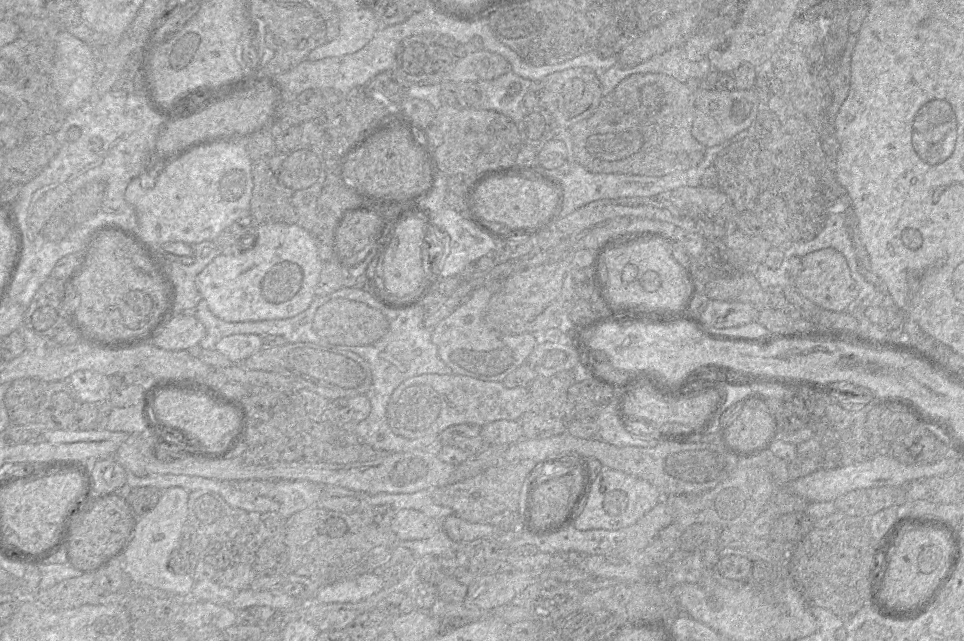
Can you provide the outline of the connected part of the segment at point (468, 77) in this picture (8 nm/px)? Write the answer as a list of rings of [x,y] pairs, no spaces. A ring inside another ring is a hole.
[[[485,49],[461,58],[448,74],[456,84],[495,79],[510,71],[509,62],[500,54]]]

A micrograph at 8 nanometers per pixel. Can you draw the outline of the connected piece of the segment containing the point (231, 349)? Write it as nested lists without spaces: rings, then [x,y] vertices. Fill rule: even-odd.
[[[233,334],[210,344],[225,355],[232,364],[241,364],[263,347],[261,336],[256,334]]]

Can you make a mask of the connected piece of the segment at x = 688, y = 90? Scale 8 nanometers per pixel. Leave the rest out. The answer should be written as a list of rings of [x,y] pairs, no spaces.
[[[663,73],[632,74],[604,95],[588,117],[569,127],[573,163],[591,173],[647,176],[663,176],[689,169],[701,162],[706,149],[692,135],[693,120],[693,87]]]

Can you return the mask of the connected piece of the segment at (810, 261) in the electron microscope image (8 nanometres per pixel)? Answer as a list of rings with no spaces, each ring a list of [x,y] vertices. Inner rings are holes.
[[[824,248],[802,257],[802,269],[795,280],[800,294],[820,309],[835,312],[850,310],[859,294],[859,286],[851,276],[845,257],[833,248]]]

